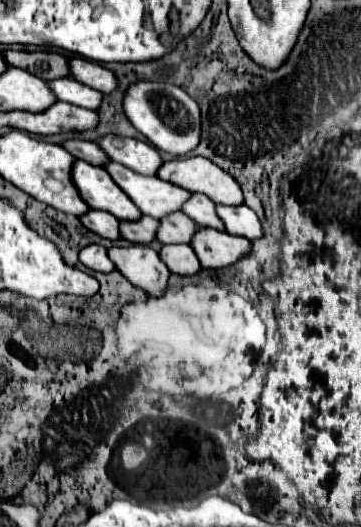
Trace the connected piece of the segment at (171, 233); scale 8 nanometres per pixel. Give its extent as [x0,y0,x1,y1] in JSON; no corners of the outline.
[156,212,198,244]

